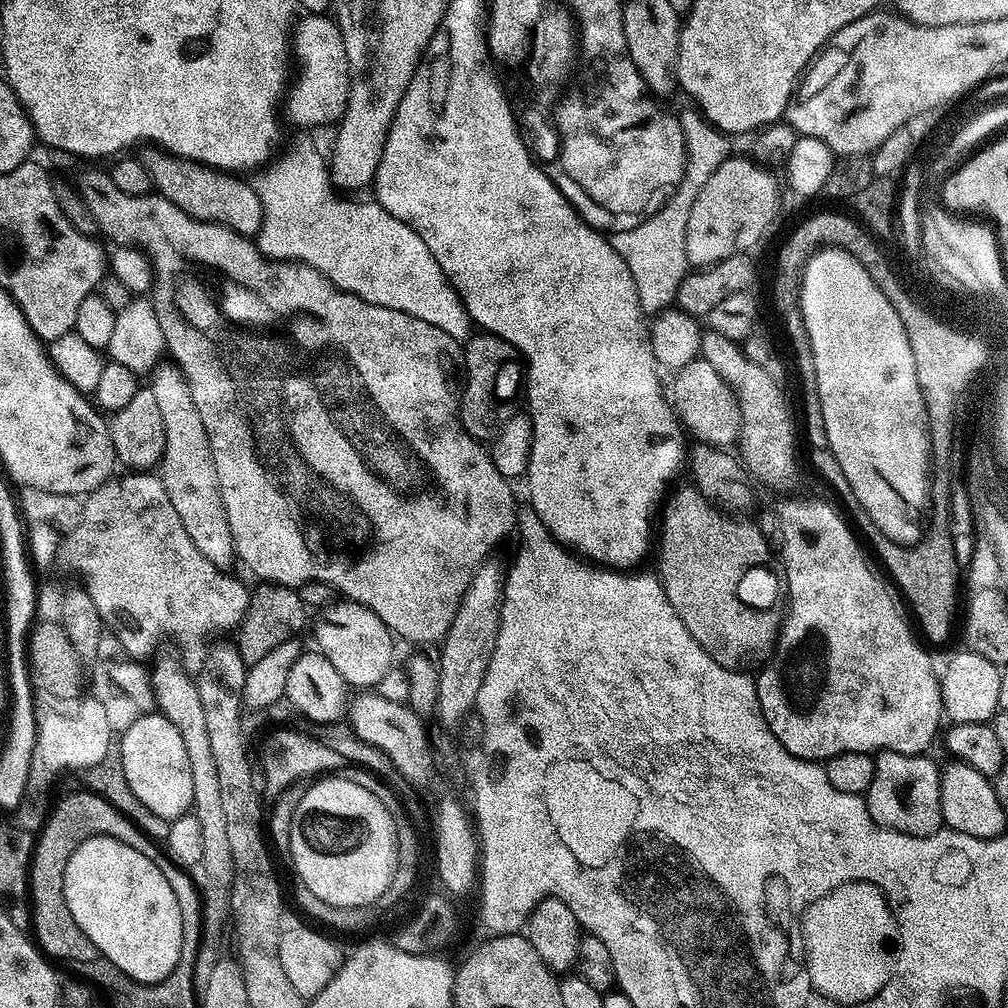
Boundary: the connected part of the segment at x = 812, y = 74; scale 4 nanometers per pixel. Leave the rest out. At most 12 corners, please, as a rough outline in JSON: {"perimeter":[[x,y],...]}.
{"perimeter":[[1004,18],[842,26],[786,122],[840,158],[960,98]]}

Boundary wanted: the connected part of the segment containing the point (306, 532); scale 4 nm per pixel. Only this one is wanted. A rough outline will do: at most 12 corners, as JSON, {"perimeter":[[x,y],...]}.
{"perimeter":[[74,181],[232,546],[443,641],[516,528],[446,330]]}

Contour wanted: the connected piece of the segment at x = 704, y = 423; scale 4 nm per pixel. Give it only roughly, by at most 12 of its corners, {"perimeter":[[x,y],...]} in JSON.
{"perimeter":[[699,358],[675,369],[670,400],[704,444],[740,439],[736,389]]}

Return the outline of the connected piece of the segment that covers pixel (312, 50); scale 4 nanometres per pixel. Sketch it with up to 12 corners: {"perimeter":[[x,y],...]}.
{"perimeter":[[331,15],[299,17],[286,108],[335,125],[350,98],[346,42]]}

